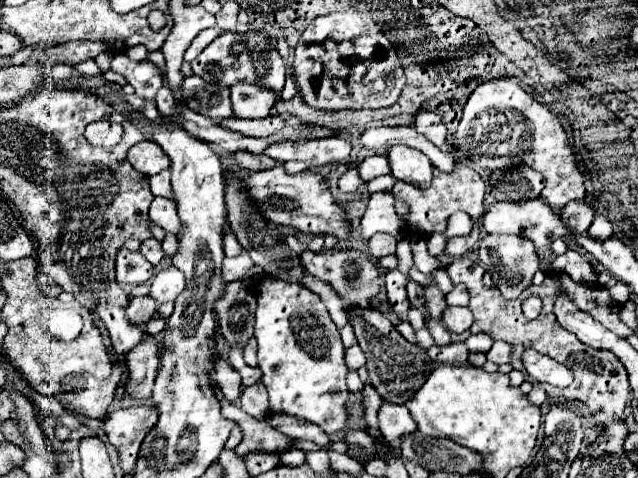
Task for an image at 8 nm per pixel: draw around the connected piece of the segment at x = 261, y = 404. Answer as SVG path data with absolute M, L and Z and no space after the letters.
M261 381L249 385L241 393L241 409L255 417L255 419L265 419L269 413L269 403L267 403L267 389Z

